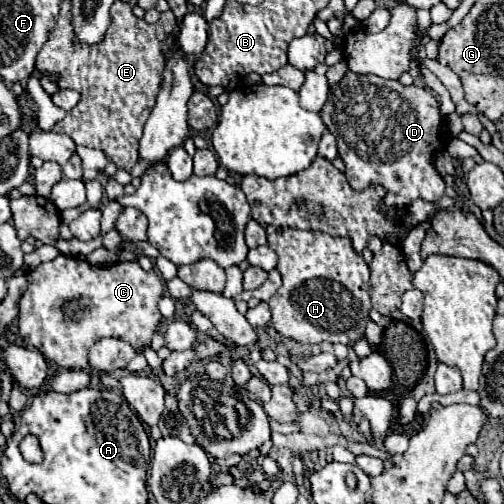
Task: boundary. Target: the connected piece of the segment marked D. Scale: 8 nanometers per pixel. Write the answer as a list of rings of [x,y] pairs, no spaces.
[[[347,71],[345,77],[343,77],[337,85],[331,87],[331,97],[329,97],[329,101],[325,103],[325,107],[321,109],[321,119],[323,119],[323,123],[327,125],[327,129],[329,129],[329,131],[335,135],[335,139],[337,139],[339,155],[341,155],[341,159],[345,161],[345,167],[347,167],[345,175],[347,175],[347,181],[349,181],[351,189],[353,189],[353,191],[365,191],[365,189],[371,187],[371,185],[381,185],[381,187],[387,189],[387,195],[381,199],[383,211],[407,209],[415,199],[423,199],[423,201],[429,201],[429,203],[437,203],[437,201],[445,195],[445,181],[443,181],[443,177],[437,173],[437,169],[433,167],[433,157],[435,157],[435,153],[445,147],[445,143],[443,143],[443,115],[441,115],[441,111],[439,111],[439,101],[435,99],[435,95],[433,95],[431,89],[427,89],[427,87],[415,87],[415,85],[405,87],[405,85],[401,85],[399,81],[379,79],[377,75],[357,75],[357,73],[353,73],[353,71]]]

